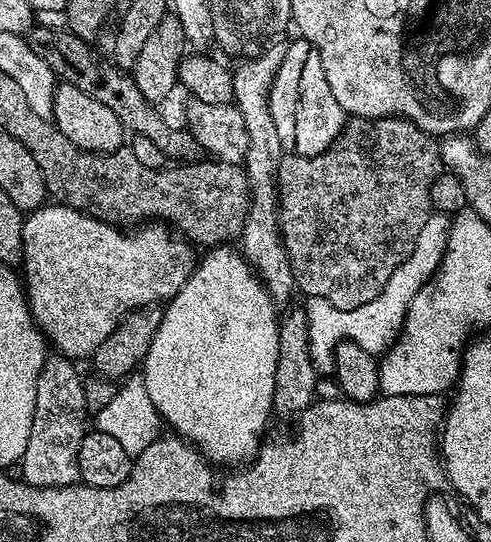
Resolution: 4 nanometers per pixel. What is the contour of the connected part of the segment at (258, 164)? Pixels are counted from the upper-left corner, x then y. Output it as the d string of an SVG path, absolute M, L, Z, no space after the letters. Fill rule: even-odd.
M272 40L261 54L240 62L231 71L233 78L233 101L246 120L246 132L250 136L248 151L242 163L248 176L248 215L244 221L244 232L238 242L249 266L256 271L267 288L273 302L283 304L297 293L294 272L290 268L288 253L284 247L284 236L280 228L280 188L276 185L276 173L286 150L286 142L280 139L280 126L272 115L272 85L280 70L282 60L290 53L290 46Z

